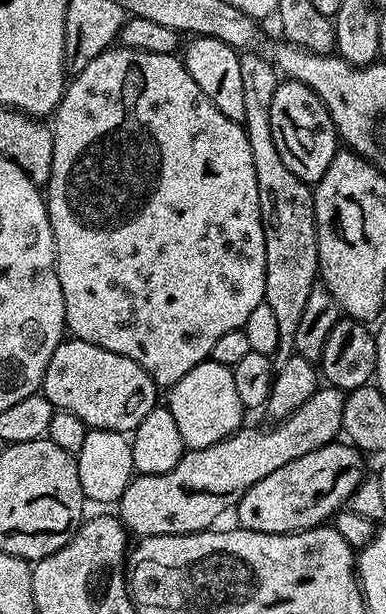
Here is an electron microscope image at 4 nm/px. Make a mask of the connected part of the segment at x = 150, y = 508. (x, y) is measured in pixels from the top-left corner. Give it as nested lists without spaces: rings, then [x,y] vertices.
[[[320,385],[319,389],[297,408],[288,418],[276,421],[272,430],[247,430],[240,428],[217,444],[209,444],[209,448],[187,450],[177,460],[177,465],[170,472],[160,474],[141,474],[132,477],[117,501],[117,517],[132,535],[139,538],[153,536],[173,536],[174,534],[196,534],[202,530],[212,529],[223,513],[230,511],[241,495],[257,480],[265,480],[269,472],[277,472],[277,468],[297,460],[297,456],[306,456],[308,452],[317,452],[317,448],[328,446],[340,437],[343,425],[341,416],[345,416],[345,400],[347,394],[336,386]]]

